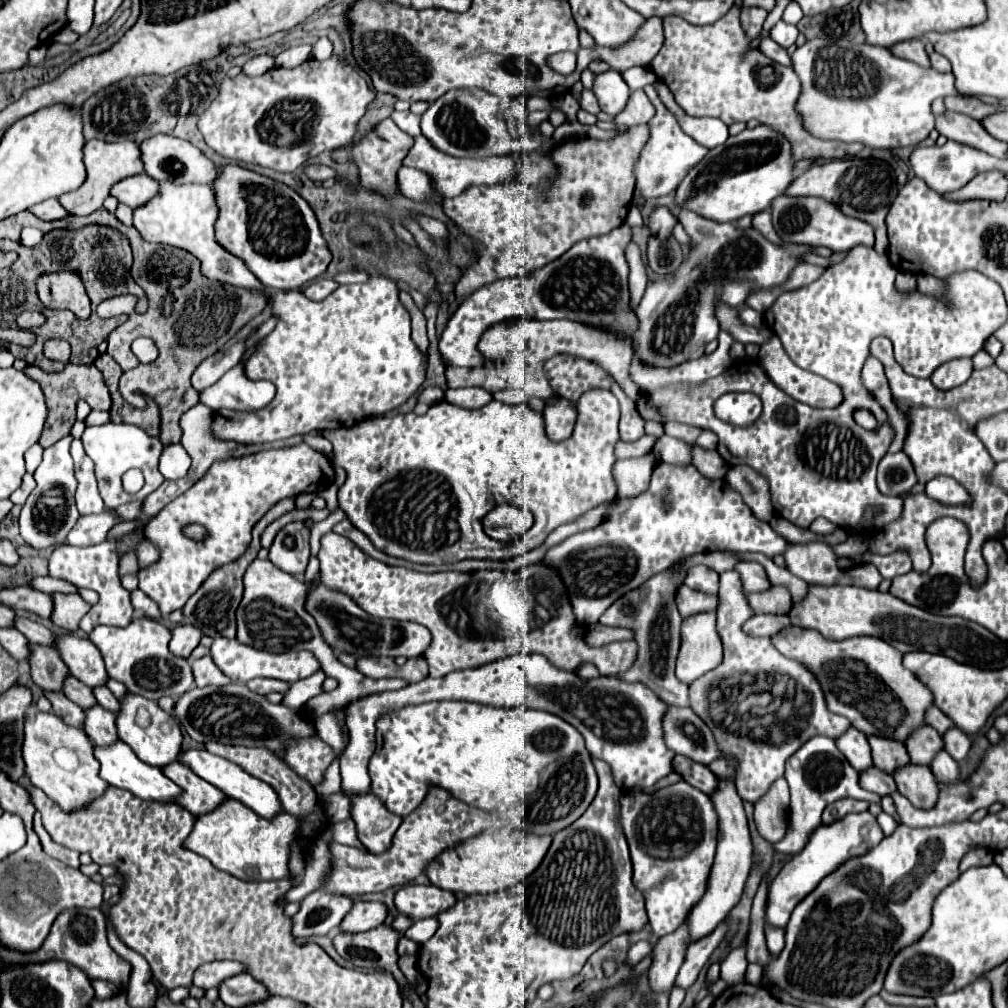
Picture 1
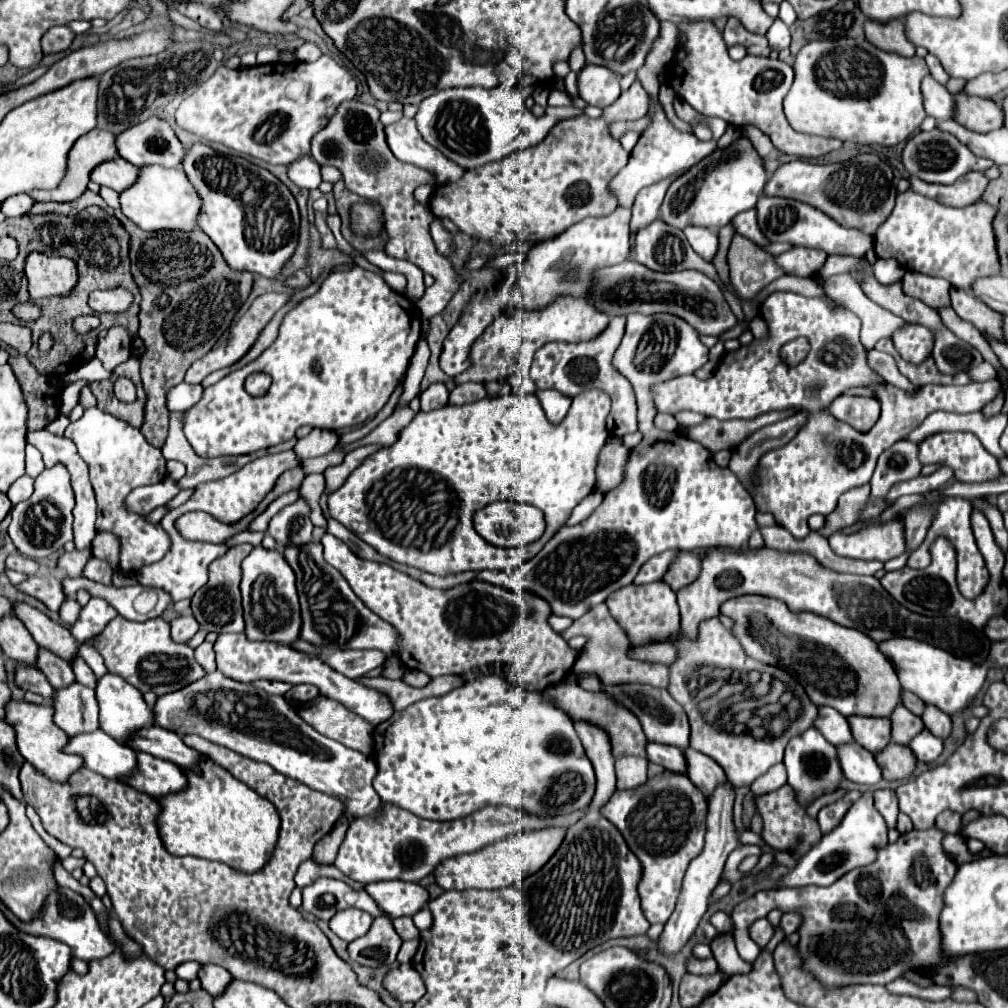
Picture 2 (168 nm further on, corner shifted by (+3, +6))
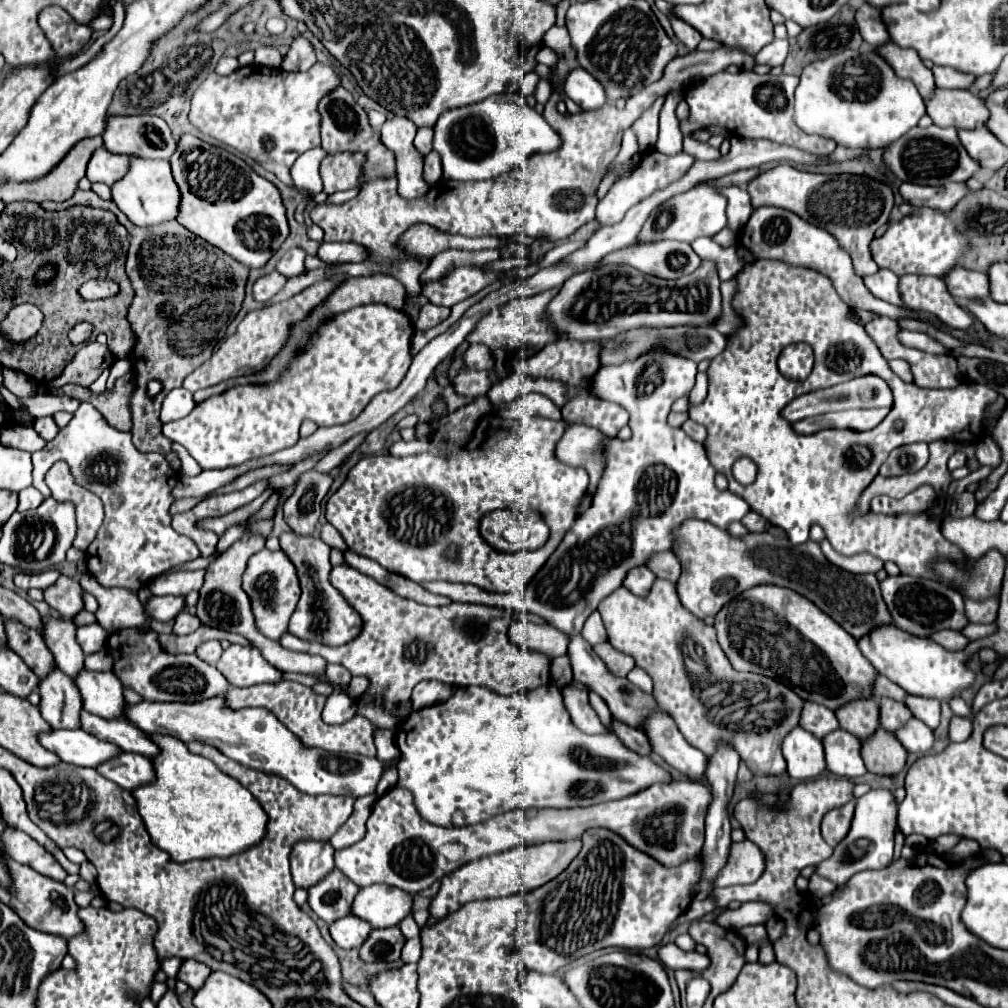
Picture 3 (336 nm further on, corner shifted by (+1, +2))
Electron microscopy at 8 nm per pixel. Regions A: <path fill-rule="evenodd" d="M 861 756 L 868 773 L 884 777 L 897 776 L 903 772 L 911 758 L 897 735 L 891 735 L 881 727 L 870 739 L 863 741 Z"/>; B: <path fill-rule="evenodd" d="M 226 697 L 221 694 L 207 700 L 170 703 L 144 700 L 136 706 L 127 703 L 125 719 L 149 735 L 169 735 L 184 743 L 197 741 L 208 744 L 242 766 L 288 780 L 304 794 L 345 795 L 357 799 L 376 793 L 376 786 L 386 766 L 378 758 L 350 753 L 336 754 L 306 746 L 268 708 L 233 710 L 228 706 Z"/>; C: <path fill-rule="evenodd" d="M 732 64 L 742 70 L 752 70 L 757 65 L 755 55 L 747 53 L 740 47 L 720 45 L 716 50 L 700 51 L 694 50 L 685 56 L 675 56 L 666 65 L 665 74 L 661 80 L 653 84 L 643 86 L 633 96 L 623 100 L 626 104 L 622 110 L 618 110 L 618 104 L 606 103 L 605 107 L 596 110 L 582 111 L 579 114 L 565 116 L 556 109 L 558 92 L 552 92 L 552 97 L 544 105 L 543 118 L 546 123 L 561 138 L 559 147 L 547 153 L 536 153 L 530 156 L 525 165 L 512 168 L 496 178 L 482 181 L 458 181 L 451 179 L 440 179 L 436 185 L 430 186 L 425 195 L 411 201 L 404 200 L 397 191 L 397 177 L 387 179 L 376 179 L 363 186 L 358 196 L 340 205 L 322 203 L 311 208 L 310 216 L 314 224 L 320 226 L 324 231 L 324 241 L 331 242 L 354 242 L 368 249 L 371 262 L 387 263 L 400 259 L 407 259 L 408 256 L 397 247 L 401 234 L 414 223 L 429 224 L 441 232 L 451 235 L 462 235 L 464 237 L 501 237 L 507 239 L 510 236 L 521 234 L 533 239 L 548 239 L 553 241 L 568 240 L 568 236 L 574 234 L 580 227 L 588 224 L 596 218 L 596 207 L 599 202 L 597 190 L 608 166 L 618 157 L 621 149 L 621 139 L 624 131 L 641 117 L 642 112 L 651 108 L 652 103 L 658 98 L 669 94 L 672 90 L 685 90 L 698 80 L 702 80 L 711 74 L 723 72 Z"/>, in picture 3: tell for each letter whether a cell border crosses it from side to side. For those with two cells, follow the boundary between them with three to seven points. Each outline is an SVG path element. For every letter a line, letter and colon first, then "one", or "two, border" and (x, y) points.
A: one
B: one
C: one

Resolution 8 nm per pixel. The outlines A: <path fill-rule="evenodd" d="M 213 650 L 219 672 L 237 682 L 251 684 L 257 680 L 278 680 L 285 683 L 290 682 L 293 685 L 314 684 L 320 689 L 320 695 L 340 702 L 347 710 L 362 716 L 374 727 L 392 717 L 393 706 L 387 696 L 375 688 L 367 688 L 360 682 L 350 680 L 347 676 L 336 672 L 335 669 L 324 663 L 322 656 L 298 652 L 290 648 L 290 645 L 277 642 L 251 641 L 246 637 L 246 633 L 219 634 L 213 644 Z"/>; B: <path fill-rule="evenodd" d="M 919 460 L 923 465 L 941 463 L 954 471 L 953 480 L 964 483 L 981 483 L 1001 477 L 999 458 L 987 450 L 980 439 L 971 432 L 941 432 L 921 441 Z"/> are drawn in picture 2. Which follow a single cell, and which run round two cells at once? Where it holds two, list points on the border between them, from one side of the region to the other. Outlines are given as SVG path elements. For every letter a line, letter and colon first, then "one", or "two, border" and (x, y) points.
A: one
B: one

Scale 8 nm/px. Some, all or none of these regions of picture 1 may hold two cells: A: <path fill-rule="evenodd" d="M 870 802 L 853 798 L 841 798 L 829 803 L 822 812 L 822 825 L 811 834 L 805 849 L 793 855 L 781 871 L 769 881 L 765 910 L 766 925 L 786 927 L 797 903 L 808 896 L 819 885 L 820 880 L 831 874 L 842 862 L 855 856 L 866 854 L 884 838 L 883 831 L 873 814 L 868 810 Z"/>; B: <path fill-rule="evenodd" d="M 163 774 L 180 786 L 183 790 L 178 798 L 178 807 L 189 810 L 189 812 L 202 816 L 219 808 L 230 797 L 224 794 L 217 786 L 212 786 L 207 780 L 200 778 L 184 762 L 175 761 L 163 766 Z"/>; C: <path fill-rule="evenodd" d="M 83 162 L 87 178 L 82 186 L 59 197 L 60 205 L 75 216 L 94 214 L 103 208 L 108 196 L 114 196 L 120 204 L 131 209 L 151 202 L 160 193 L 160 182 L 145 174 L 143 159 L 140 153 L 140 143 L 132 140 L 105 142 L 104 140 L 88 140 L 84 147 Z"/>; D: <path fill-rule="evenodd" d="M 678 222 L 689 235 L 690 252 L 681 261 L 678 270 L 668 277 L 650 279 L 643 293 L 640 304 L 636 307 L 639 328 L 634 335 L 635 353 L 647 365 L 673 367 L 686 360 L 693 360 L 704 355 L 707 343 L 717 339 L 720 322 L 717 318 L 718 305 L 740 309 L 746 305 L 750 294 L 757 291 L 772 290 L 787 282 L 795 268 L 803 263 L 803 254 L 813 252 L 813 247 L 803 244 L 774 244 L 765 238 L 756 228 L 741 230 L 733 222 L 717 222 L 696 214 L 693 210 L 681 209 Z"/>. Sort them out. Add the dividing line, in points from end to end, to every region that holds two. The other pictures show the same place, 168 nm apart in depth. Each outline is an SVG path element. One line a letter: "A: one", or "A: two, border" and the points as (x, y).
A: two, border (866, 811), (849, 812), (828, 824), (822, 825)
B: one
C: two, border (144, 174), (138, 173), (119, 180), (110, 189), (111, 195)
D: one

